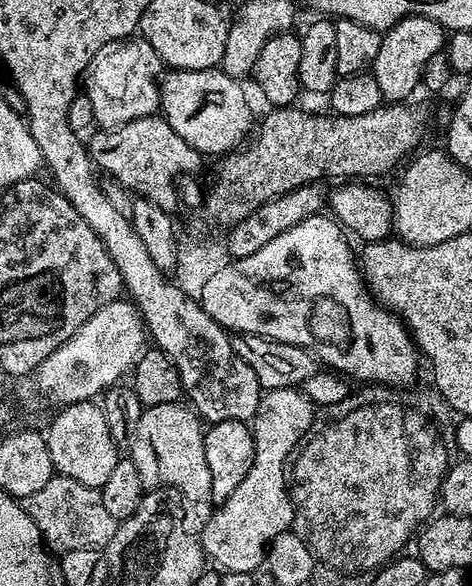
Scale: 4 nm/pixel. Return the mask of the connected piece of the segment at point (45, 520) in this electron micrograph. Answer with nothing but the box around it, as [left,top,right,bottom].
[22,474,118,556]

